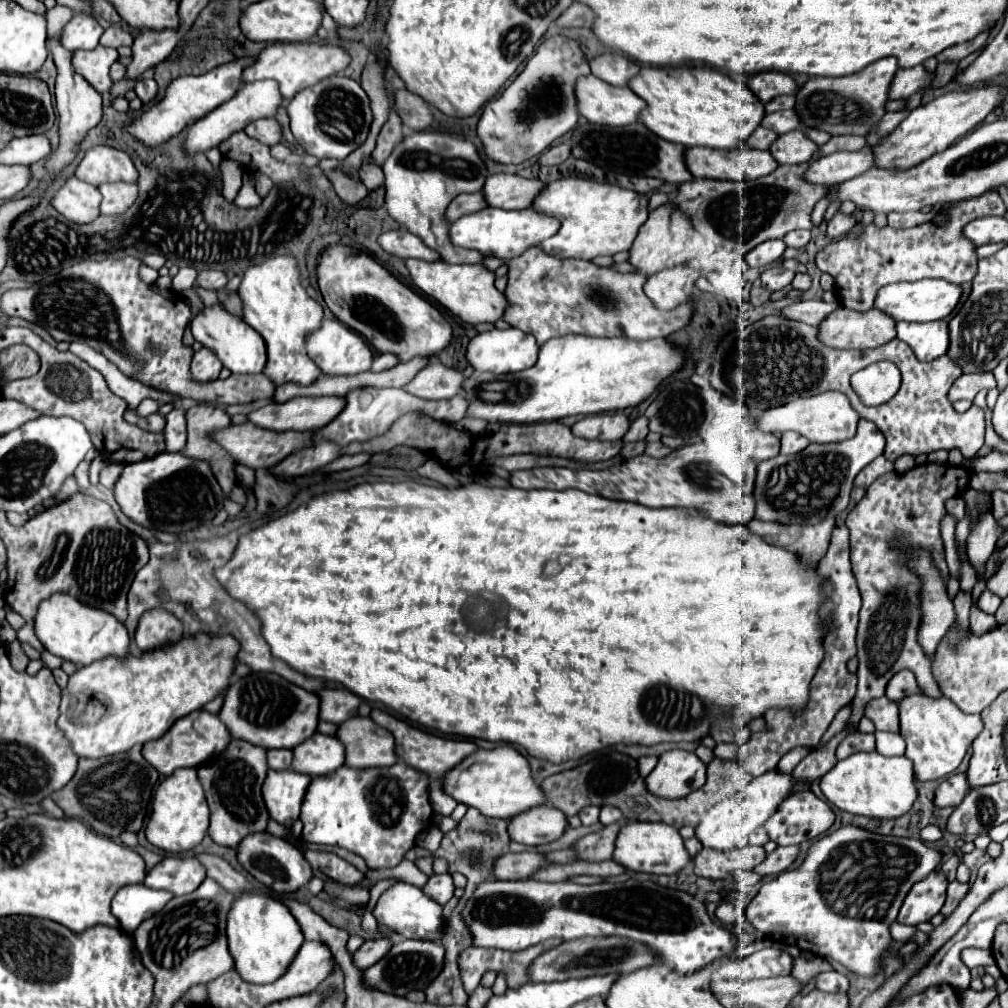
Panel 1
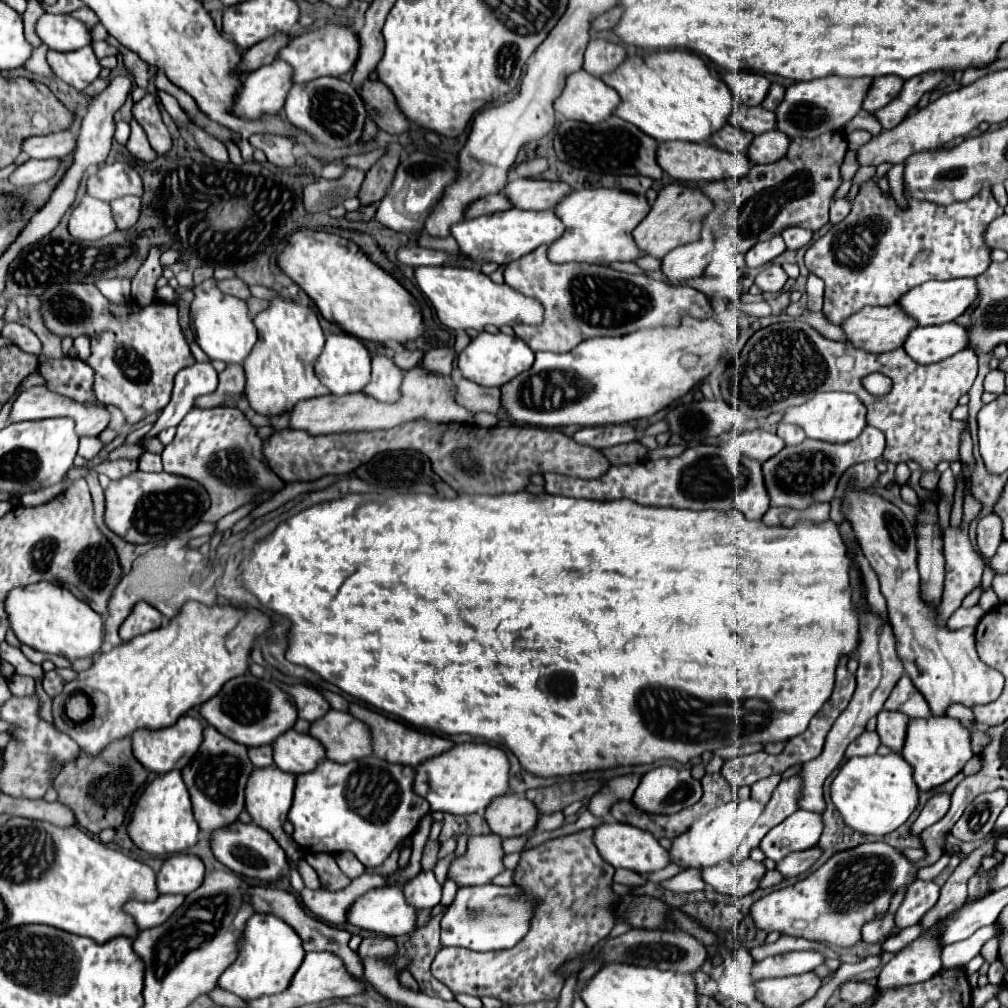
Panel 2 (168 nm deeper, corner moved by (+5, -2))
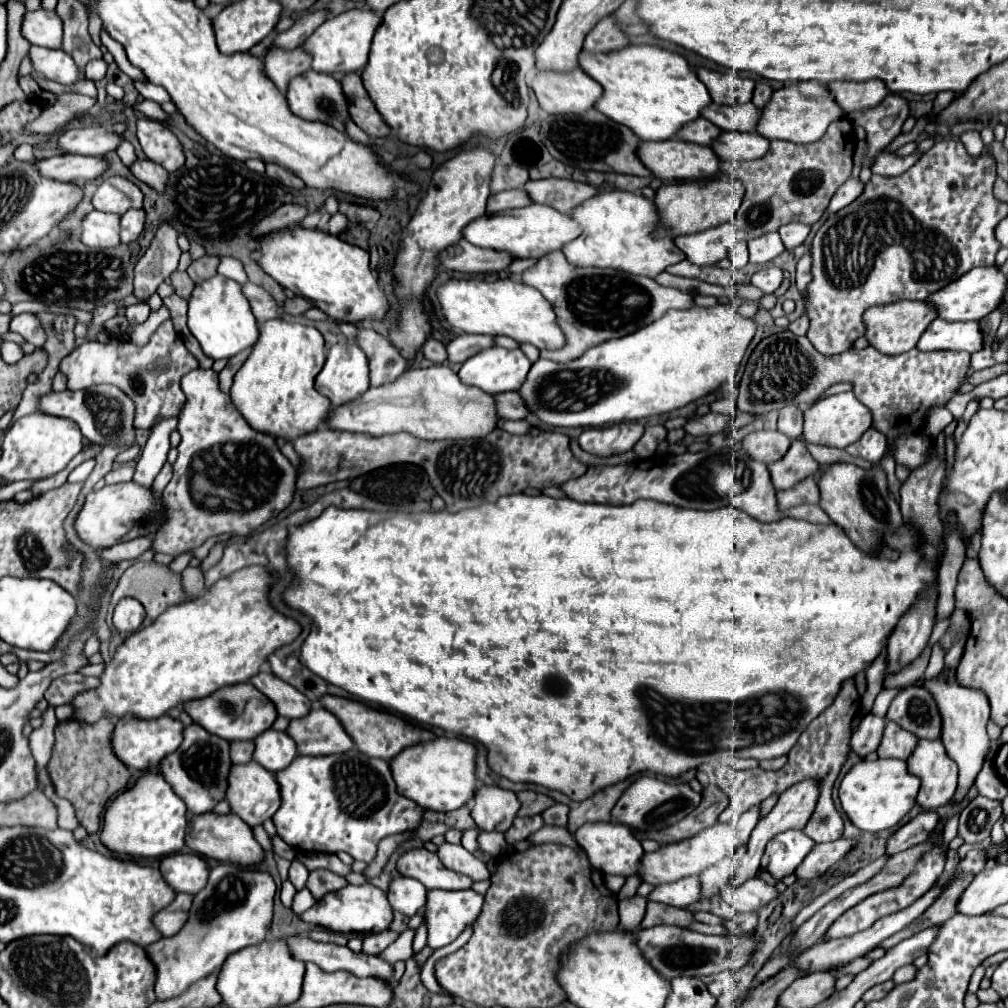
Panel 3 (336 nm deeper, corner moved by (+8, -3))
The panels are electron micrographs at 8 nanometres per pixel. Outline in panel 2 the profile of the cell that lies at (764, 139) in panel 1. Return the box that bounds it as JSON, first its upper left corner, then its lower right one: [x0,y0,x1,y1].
[708,123,754,153]

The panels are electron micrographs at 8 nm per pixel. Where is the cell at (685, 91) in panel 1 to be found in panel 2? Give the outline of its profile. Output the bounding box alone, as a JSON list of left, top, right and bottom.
[602,51,738,143]

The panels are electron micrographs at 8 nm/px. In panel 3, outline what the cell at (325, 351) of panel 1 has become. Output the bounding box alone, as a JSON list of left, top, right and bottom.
[315,340,369,406]

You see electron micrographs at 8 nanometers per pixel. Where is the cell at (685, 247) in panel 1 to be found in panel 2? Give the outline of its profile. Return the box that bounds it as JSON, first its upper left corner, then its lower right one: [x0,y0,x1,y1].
[632,183,714,259]

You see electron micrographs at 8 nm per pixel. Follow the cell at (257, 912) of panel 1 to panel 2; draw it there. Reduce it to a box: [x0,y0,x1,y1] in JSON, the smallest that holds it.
[218,915,306,1001]

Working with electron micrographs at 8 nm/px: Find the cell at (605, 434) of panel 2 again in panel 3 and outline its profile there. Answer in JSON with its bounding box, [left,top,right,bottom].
[577,422,643,456]

